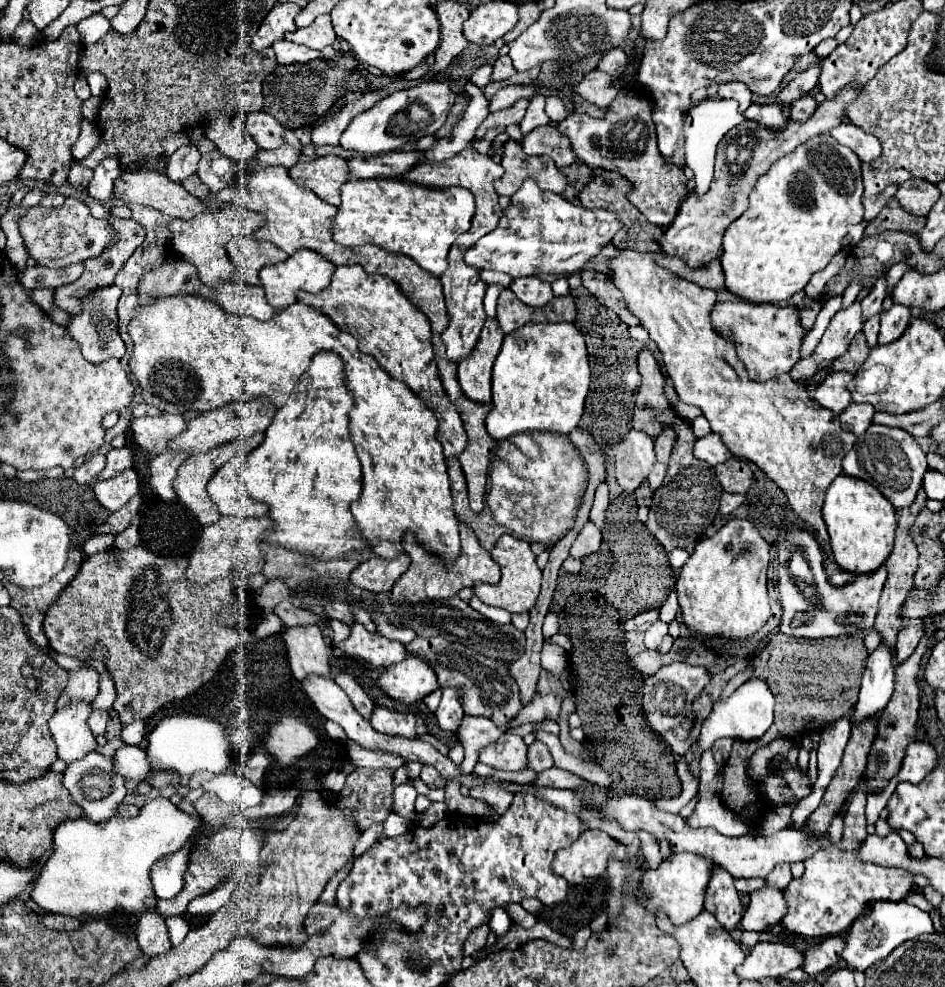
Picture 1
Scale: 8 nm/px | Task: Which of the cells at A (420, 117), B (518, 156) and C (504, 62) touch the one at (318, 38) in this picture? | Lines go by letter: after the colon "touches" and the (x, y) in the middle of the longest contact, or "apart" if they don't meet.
A: apart
B: apart
C: apart

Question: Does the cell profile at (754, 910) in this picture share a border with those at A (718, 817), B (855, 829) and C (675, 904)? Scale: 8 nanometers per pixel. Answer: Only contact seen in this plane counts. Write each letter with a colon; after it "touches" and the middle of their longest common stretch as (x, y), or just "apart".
A: apart
B: touches (787, 906)
C: apart

